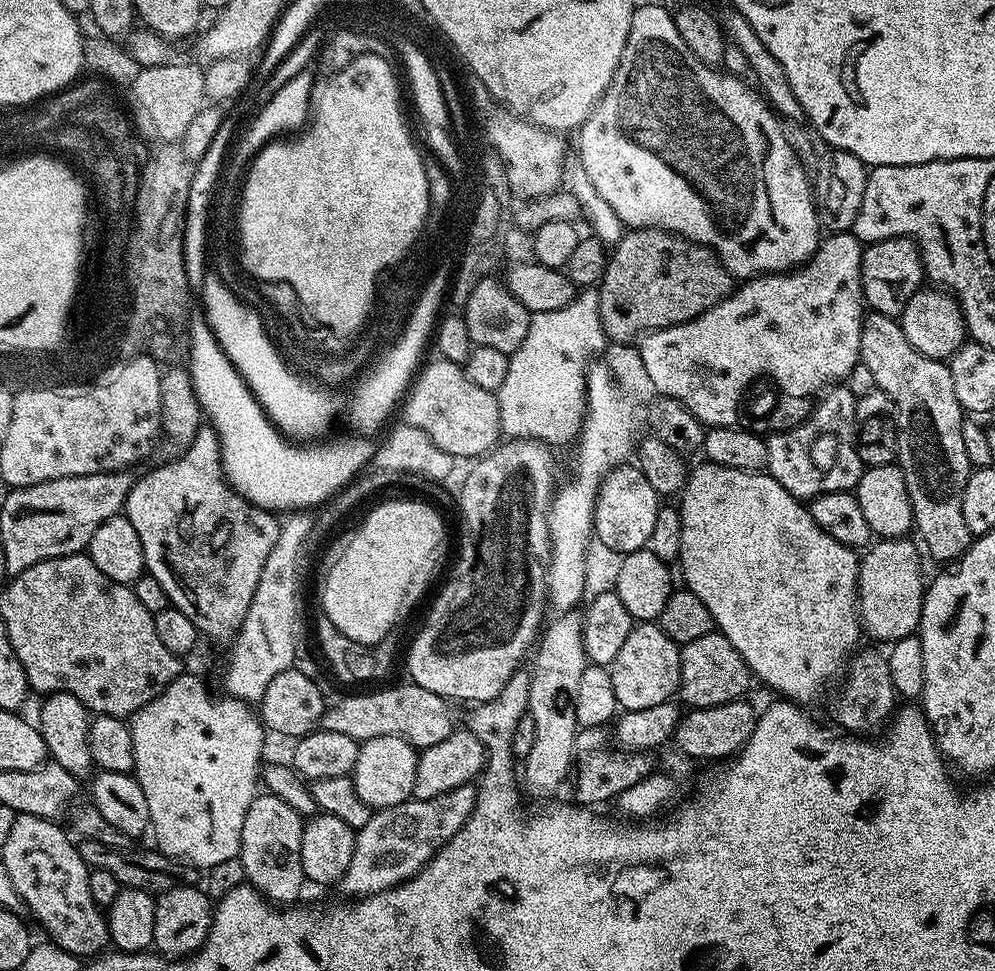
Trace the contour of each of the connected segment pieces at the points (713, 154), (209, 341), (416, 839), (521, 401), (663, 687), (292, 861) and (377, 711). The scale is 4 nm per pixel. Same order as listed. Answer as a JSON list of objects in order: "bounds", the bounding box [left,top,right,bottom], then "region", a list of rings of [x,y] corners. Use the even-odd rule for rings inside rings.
[{"bounds":[578,2,822,278],"region":[[[651,2],[648,5],[633,7],[630,34],[626,38],[626,46],[622,50],[622,58],[618,62],[618,70],[614,70],[614,78],[610,86],[602,94],[602,98],[594,106],[590,118],[578,129],[580,136],[580,164],[584,167],[591,191],[596,196],[606,198],[610,210],[618,214],[621,225],[629,229],[661,228],[664,232],[672,232],[675,236],[684,236],[695,244],[703,244],[711,248],[727,272],[736,278],[751,278],[762,276],[769,272],[791,272],[799,268],[816,253],[816,248],[822,239],[822,225],[816,215],[816,201],[814,199],[814,184],[804,173],[805,161],[792,148],[789,133],[784,132],[785,125],[778,119],[777,113],[769,106],[759,91],[751,92],[745,81],[729,72],[717,70],[711,64],[703,64],[682,42],[678,35],[675,15],[667,12],[662,5]]]},{"bounds":[186,315,377,514],"region":[[[203,315],[194,316],[186,324],[189,356],[186,367],[188,373],[192,375],[192,389],[200,403],[200,411],[220,440],[220,462],[224,465],[224,474],[228,478],[229,485],[235,488],[241,496],[245,496],[251,504],[266,508],[273,514],[291,514],[297,510],[313,510],[312,508],[316,510],[339,495],[373,463],[377,445],[374,442],[372,444],[370,440],[372,438],[366,434],[340,436],[337,440],[324,438],[319,442],[309,444],[284,436],[269,420],[263,406],[248,388],[242,374],[222,350],[208,321]]]},{"bounds":[339,783,477,898],"region":[[[475,783],[463,784],[446,794],[438,794],[438,798],[413,798],[398,806],[373,811],[370,822],[356,832],[354,858],[350,858],[350,870],[339,882],[339,891],[352,896],[348,898],[373,896],[410,880],[431,862],[446,841],[462,830],[476,806],[477,791]]]},{"bounds":[496,287,606,446],"region":[[[585,287],[569,304],[562,306],[562,310],[531,313],[526,338],[522,338],[522,346],[509,355],[506,378],[496,393],[501,433],[509,441],[538,440],[549,446],[575,441],[588,406],[584,378],[590,361],[595,357],[592,355],[602,351],[604,344],[606,337],[600,317],[600,294],[595,287]]]},{"bounds":[610,622,680,711],"region":[[[640,622],[630,630],[630,638],[618,658],[610,665],[614,698],[623,711],[647,710],[650,706],[662,706],[662,702],[672,700],[680,691],[680,650],[661,630],[659,623]]]},{"bounds":[238,794,306,906],"region":[[[257,794],[246,810],[246,822],[242,822],[242,842],[238,864],[244,867],[243,879],[259,890],[265,900],[288,906],[300,896],[306,887],[302,870],[302,834],[305,821],[282,798]]]},{"bounds":[319,682,458,750],"region":[[[405,682],[393,688],[380,688],[377,692],[360,692],[357,696],[344,696],[337,704],[329,703],[324,709],[324,716],[319,722],[320,728],[334,730],[334,734],[346,734],[358,742],[383,736],[397,736],[410,742],[413,748],[423,750],[450,738],[458,721],[452,717],[453,705],[422,686]]]}]

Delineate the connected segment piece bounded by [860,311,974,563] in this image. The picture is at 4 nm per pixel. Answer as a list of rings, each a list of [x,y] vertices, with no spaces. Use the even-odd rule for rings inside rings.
[[[869,311],[862,322],[860,361],[871,371],[876,387],[886,393],[896,408],[896,465],[902,470],[907,493],[910,494],[913,527],[919,532],[925,551],[936,560],[953,563],[964,555],[974,537],[962,515],[962,494],[972,473],[972,467],[963,447],[962,426],[966,416],[955,397],[954,382],[945,361],[922,355],[908,341],[900,328],[899,319],[881,312]]]

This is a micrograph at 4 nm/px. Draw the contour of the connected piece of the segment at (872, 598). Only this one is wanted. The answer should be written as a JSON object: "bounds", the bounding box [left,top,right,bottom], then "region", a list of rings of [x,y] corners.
{"bounds":[856,538,926,642],"region":[[[880,538],[860,556],[856,587],[860,622],[863,631],[867,635],[869,632],[876,640],[885,642],[901,640],[919,629],[926,576],[924,580],[924,572],[920,569],[921,549],[916,549],[910,541],[908,538],[895,540]]]}

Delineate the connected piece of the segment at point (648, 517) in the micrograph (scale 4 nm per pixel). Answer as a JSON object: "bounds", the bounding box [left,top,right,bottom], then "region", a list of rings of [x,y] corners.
{"bounds":[592,462,662,554],"region":[[[625,462],[617,468],[611,468],[606,478],[601,480],[594,506],[592,531],[597,541],[601,540],[612,552],[627,554],[647,549],[648,539],[654,531],[654,522],[658,519],[658,510],[662,500],[649,479],[635,463]]]}

